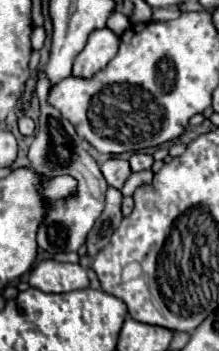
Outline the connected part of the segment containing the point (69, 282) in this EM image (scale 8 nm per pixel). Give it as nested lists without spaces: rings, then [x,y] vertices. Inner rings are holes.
[[[43,260],[33,268],[29,284],[43,292],[71,292],[87,288],[89,278],[81,264]]]

